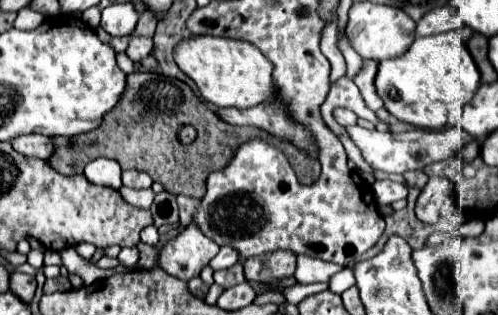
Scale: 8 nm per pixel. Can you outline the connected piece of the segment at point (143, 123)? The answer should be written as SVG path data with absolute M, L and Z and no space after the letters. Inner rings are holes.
M131 73L127 75L127 91L123 93L121 101L103 117L103 123L95 131L69 139L53 137L55 153L49 159L49 165L63 175L79 175L89 161L97 157L109 157L119 161L121 169L145 171L153 181L163 183L165 191L173 195L183 193L187 197L201 199L205 193L205 179L209 169L223 169L241 143L259 135L259 129L235 127L221 121L215 111L199 97L195 97L191 87L179 79L171 79L159 73ZM185 123L197 125L199 133L189 147L183 147L177 139L177 129Z

